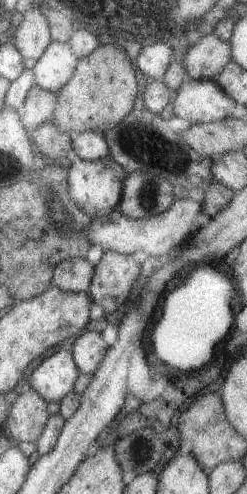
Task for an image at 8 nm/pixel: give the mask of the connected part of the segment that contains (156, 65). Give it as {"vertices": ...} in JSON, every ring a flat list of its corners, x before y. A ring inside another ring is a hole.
{"vertices":[[154,43,143,46,136,57,135,68,138,68,149,80,159,80,166,73,174,49,166,43]]}

